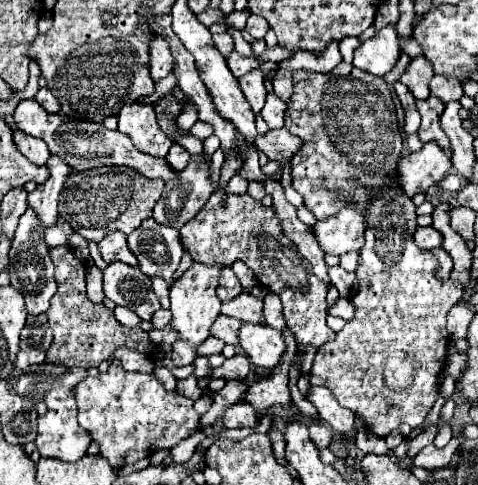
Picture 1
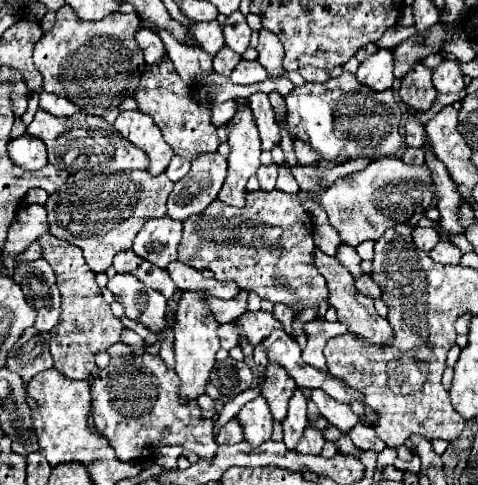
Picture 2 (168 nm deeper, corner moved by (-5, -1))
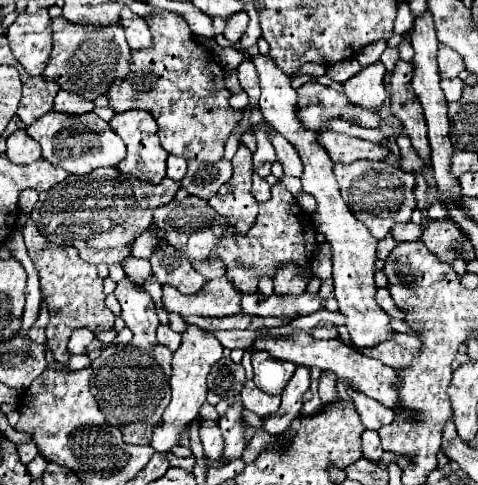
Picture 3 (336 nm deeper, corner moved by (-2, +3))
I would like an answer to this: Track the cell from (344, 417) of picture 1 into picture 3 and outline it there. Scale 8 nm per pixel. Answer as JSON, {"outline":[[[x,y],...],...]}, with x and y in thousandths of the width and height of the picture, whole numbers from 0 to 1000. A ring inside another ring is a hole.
{"outline":[[[766,887],[766,891],[757,895],[757,928],[762,928],[762,944],[766,944],[766,948],[778,948],[782,957],[795,953],[803,928],[799,928],[799,920],[795,920],[795,899],[791,899],[791,891]]]}

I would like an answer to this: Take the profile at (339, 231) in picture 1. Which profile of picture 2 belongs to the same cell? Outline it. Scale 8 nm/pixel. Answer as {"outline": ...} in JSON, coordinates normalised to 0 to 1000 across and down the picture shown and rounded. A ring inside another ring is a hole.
{"outline":[[[814,322],[785,330],[755,355],[709,367],[667,416],[713,499],[743,511],[764,495],[789,495],[822,462],[856,454],[872,437],[889,437],[902,425],[906,400],[906,371],[893,338],[847,338],[839,326]]]}

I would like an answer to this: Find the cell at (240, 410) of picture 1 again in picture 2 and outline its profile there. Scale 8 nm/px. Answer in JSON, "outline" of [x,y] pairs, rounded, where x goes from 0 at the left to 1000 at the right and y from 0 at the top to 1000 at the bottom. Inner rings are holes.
{"outline":[[[483,862],[458,891],[458,899],[450,903],[454,915],[496,915],[508,907],[508,891],[504,891],[504,874],[496,874],[496,862]]]}

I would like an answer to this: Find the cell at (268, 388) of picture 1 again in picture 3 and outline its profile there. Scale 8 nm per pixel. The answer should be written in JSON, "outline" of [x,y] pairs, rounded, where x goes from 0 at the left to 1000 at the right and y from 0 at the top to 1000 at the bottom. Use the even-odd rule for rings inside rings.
{"outline":[[[494,829],[456,866],[464,903],[469,903],[469,932],[464,932],[469,953],[485,953],[485,948],[502,944],[510,932],[510,878],[515,878],[515,870],[502,858],[506,841],[510,841],[506,829]]]}

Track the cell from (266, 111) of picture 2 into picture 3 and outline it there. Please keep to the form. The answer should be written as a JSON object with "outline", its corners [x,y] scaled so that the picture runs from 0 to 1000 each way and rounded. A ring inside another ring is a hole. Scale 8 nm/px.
{"outline":[[[565,268],[565,285],[569,285],[569,297],[577,305],[582,334],[594,346],[594,359],[598,363],[623,363],[628,367],[632,363],[632,330],[623,322],[619,305],[607,293],[590,289],[590,280],[582,280],[582,272],[573,272],[573,268]]]}

